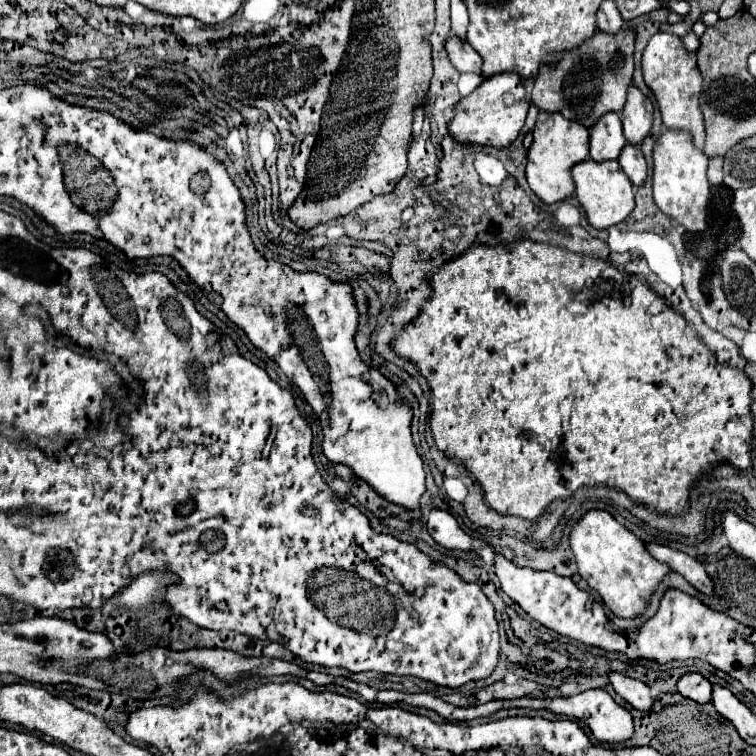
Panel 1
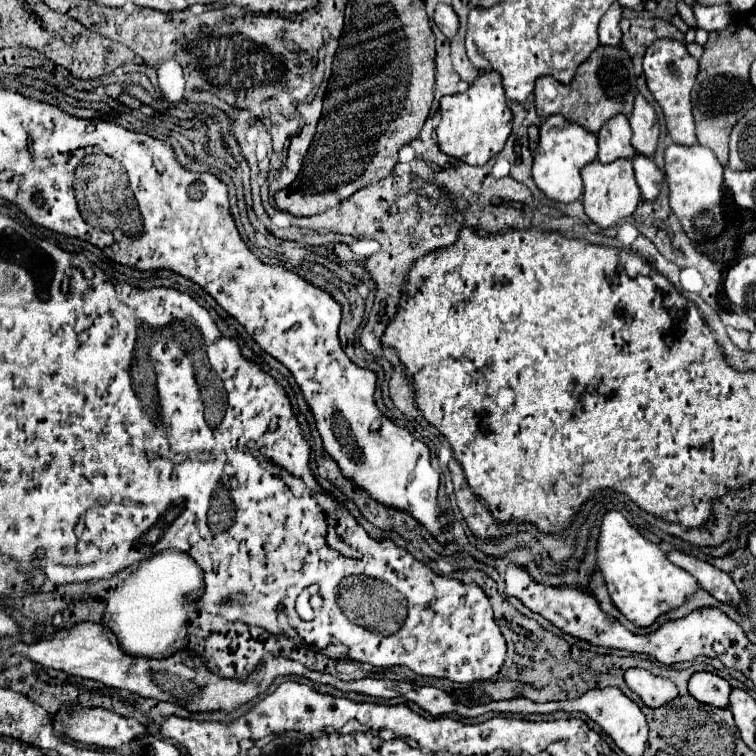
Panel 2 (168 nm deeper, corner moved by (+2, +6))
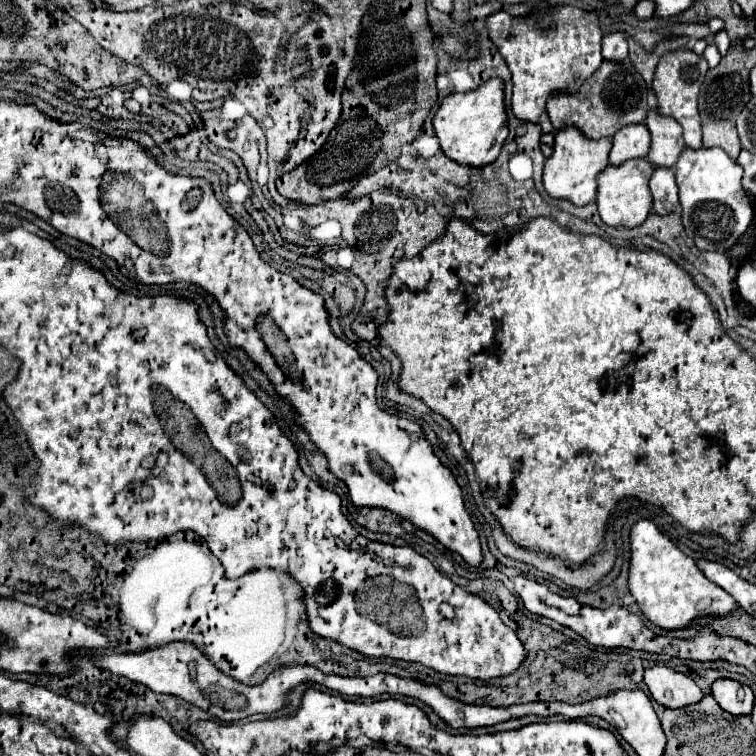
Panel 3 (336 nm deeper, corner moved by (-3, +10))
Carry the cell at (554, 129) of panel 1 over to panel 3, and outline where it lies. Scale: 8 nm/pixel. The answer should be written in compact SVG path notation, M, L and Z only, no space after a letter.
M561 128L555 134L553 154L545 162L543 170L543 184L549 196L563 198L573 202L575 206L585 206L595 200L597 196L597 174L609 166L607 154L611 150L611 140L589 140L579 128Z

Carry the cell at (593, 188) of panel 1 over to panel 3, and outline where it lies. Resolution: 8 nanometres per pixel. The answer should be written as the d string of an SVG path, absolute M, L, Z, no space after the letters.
M625 160L625 164L619 166L607 166L603 172L597 176L597 206L599 206L599 216L607 226L625 226L625 228L635 228L643 224L643 220L651 214L653 210L653 198L649 192L649 176L653 172L653 164L649 160Z

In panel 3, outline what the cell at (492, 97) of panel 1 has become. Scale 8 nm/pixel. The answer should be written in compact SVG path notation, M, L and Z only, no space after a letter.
M489 78L487 82L483 82L479 88L463 92L463 94L449 94L443 98L443 102L439 104L439 110L435 112L433 118L433 128L435 134L439 138L441 150L455 162L459 164L469 164L469 166L487 166L491 162L495 162L495 158L499 156L503 142L507 138L507 114L505 114L505 84L501 78Z

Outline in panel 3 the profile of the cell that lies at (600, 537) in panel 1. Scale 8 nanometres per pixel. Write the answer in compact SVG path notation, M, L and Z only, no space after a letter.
M635 522L629 528L629 544L629 592L639 604L645 618L655 626L665 630L685 628L699 616L727 616L733 608L737 608L737 602L723 588L707 580L703 572L695 566L695 560L683 554L667 536L663 536L653 522Z

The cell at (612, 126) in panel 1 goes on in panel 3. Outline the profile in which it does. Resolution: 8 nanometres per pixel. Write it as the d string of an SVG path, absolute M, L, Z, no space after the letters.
M629 124L621 128L611 140L613 140L613 148L609 152L609 162L613 166L629 158L645 158L651 144L651 136L645 124Z

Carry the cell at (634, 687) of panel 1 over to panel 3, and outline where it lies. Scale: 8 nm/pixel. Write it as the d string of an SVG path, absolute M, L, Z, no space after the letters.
M653 666L645 670L643 680L653 700L657 700L665 708L683 708L703 698L703 692L689 676L667 666Z

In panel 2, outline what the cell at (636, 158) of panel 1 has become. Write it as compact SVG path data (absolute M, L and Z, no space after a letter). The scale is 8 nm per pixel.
M636 154L632 158L632 164L634 164L634 172L636 172L636 182L642 190L642 198L648 200L648 202L654 202L660 194L664 172L648 156L638 156Z

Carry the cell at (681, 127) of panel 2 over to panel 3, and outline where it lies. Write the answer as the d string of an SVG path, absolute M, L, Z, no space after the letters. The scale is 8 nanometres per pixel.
M673 50L669 54L663 54L657 70L655 70L655 78L653 78L653 90L657 96L657 110L663 116L671 116L675 118L681 128L683 128L683 140L687 144L687 148L701 148L701 124L699 124L699 110L697 110L697 96L701 90L701 84L705 80L705 72L709 70L707 60L691 50Z

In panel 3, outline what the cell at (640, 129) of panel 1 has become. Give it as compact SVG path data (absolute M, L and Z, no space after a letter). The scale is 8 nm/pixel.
M655 108L649 110L649 116L645 118L645 126L651 132L651 148L647 160L653 166L673 166L685 148L685 142L681 138L681 126L673 118L661 116Z

